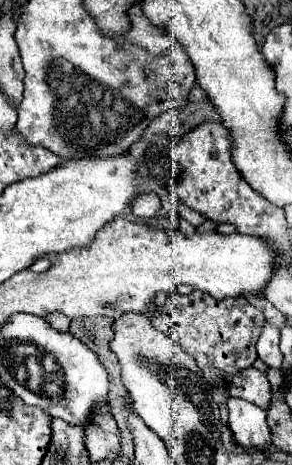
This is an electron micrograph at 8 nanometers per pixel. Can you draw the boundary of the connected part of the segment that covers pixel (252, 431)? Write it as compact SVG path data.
M238 397L228 399L230 411L230 429L234 439L244 447L260 449L270 443L270 429L266 423L266 411Z

